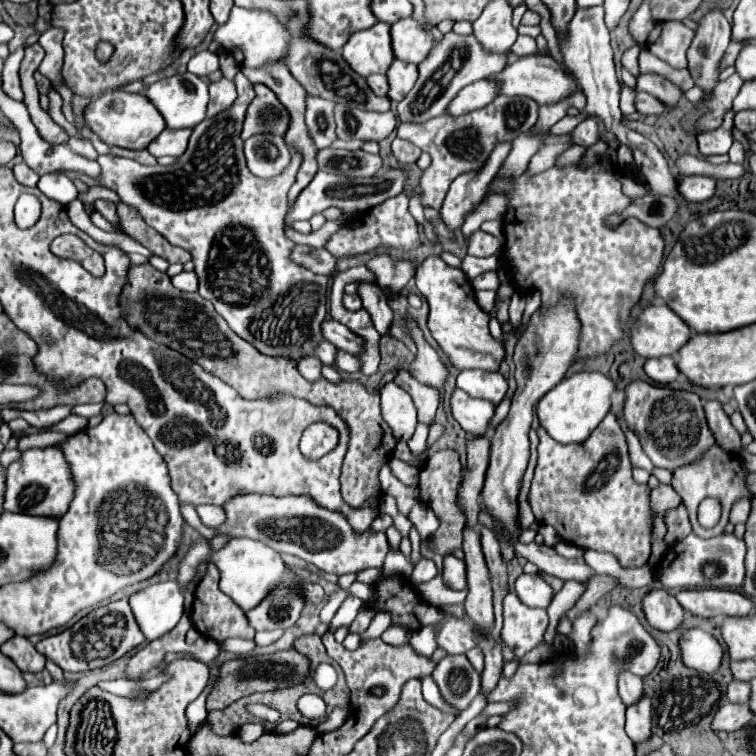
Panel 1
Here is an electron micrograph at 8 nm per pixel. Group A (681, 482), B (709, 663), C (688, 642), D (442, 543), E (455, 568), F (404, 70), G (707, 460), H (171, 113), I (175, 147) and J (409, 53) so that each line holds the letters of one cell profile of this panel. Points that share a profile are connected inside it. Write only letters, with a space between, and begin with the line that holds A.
A G
B C
D
E
F
H
I
J

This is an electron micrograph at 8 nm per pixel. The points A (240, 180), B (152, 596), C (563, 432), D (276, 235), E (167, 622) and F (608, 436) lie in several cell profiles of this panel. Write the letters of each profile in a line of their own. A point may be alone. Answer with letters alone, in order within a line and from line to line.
A D
B E
C
F

